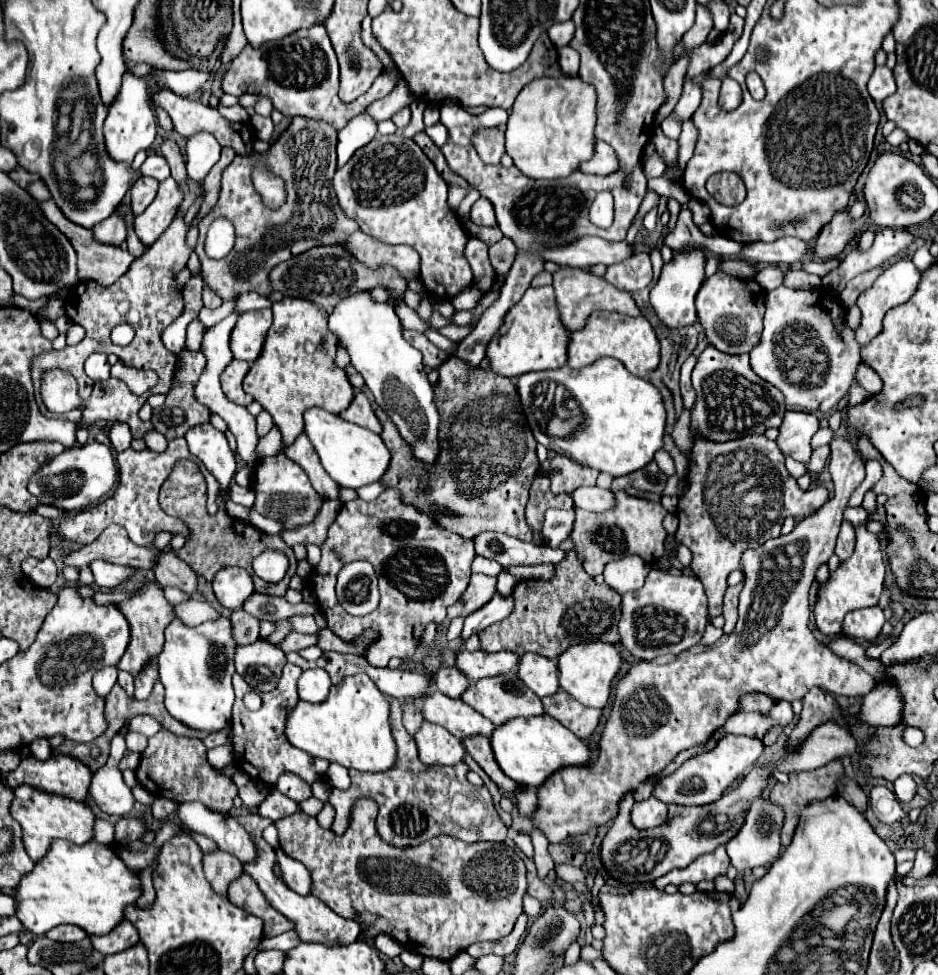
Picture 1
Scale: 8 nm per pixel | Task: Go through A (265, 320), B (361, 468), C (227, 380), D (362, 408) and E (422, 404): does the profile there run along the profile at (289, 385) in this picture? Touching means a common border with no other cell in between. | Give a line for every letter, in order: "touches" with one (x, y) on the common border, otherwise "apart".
A: touches (265, 337)
B: touches (316, 407)
C: touches (242, 386)
D: touches (350, 404)
E: touches (332, 331)

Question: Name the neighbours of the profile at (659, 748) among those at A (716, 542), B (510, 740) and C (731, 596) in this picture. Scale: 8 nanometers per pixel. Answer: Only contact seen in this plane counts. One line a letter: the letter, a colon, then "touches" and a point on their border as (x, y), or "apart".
A: touches (757, 547)
B: touches (561, 769)
C: touches (737, 610)

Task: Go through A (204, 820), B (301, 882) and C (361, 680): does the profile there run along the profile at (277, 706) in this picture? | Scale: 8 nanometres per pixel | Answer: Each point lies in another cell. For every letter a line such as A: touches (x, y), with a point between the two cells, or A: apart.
A: apart
B: apart
C: touches (295, 745)

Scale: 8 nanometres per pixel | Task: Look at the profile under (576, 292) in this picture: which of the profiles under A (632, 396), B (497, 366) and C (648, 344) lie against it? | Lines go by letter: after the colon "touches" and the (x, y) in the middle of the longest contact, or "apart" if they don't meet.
A: apart
B: touches (559, 311)
C: touches (606, 312)

